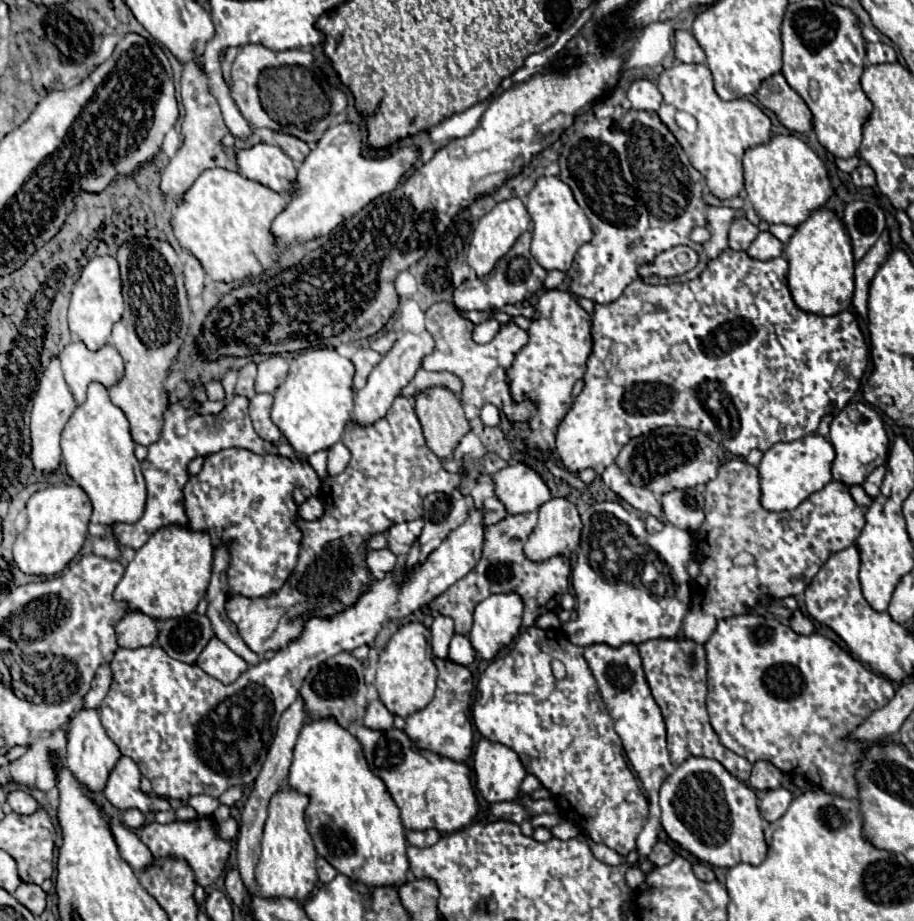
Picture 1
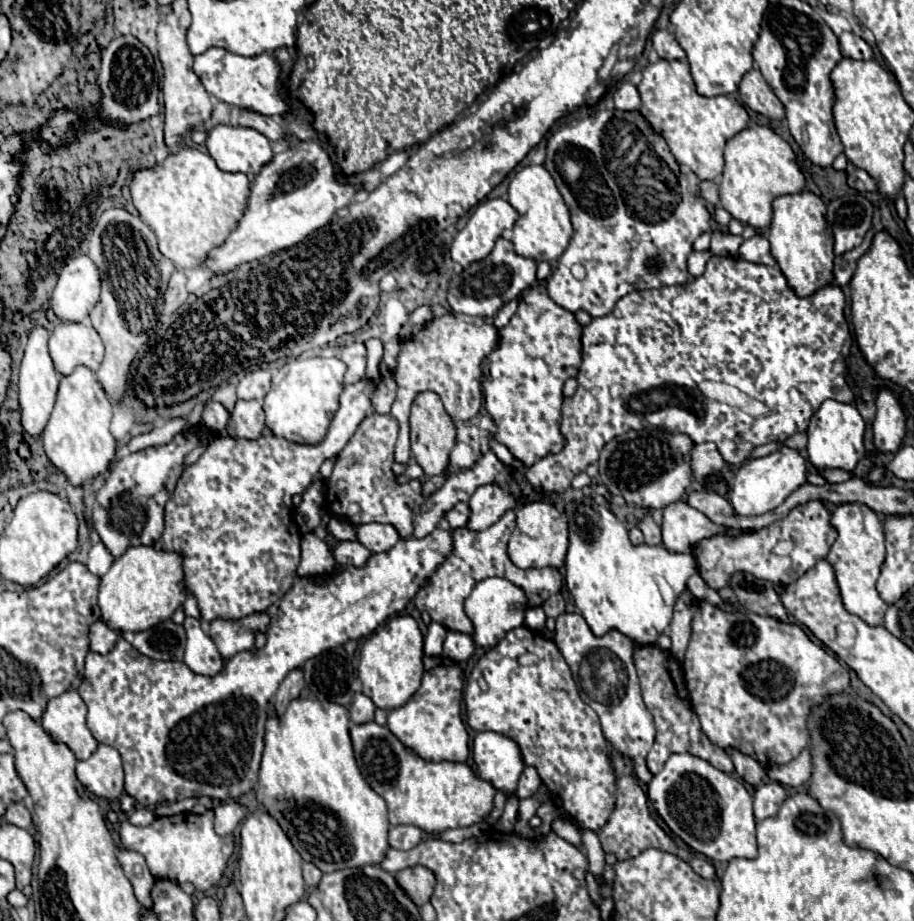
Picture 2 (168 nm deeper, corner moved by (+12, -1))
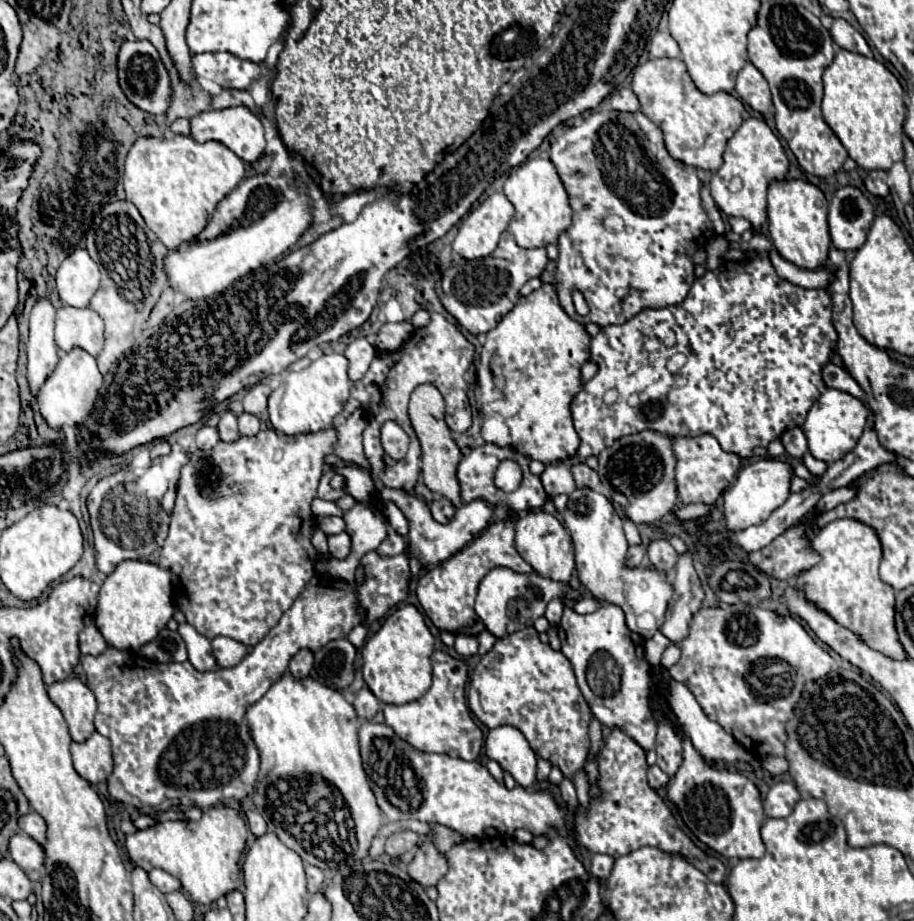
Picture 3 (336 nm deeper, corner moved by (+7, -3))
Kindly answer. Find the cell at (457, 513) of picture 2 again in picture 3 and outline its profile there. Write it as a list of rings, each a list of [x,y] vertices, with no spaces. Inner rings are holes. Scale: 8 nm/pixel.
[[[438,499],[438,501],[430,501],[428,503],[428,507],[430,507],[430,513],[432,513],[432,517],[438,521],[438,523],[448,523],[448,519],[450,519],[450,515],[454,515],[454,505],[448,501],[448,499]]]

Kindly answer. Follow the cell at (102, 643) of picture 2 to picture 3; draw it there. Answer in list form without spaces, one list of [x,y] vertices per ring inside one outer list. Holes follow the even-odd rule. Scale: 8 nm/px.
[[[88,625],[80,631],[80,653],[82,655],[100,655],[108,645],[104,641],[104,637],[100,635],[100,631],[96,629],[96,625]]]

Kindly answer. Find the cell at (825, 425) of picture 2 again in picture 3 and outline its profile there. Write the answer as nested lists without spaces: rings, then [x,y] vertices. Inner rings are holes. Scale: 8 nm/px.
[[[826,389],[818,401],[814,401],[814,405],[808,411],[808,417],[802,425],[802,431],[808,439],[810,445],[810,453],[826,463],[832,463],[834,459],[842,459],[842,455],[846,455],[846,451],[850,451],[850,447],[856,445],[856,441],[860,439],[864,427],[866,427],[866,419],[868,419],[870,411],[866,407],[866,403],[846,391],[838,391],[838,389]]]

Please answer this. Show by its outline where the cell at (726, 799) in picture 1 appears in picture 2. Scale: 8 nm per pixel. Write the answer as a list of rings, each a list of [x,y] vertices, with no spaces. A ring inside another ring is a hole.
[[[689,753],[671,755],[663,771],[653,775],[647,797],[667,827],[693,851],[721,863],[727,863],[735,857],[757,857],[753,799],[741,781],[715,769],[711,763]]]

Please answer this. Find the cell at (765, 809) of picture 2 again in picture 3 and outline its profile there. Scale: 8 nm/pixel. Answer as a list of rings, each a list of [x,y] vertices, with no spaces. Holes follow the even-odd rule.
[[[778,781],[776,785],[770,787],[766,799],[764,799],[764,813],[768,817],[786,817],[798,803],[800,793],[794,787],[794,783]]]

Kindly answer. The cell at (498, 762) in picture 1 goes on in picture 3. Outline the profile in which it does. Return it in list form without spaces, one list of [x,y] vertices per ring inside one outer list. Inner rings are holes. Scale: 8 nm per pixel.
[[[502,725],[492,729],[486,737],[486,755],[498,761],[518,785],[530,787],[536,781],[536,753],[516,727]]]

